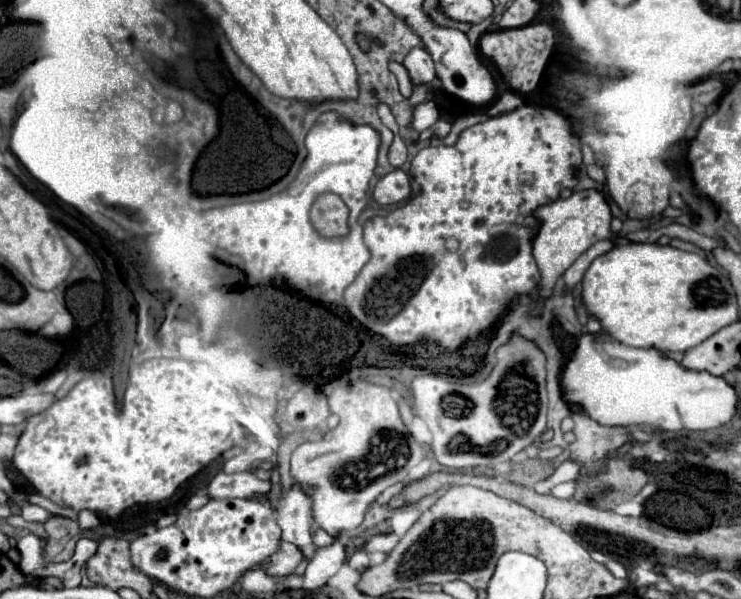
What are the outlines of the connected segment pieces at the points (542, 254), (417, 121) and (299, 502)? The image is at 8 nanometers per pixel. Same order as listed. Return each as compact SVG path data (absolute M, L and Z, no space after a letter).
M585 189L585 191L575 191L571 197L567 199L557 199L549 205L543 205L535 211L537 219L543 221L537 237L533 239L533 255L535 261L539 265L541 271L541 291L539 297L549 297L557 285L557 281L561 279L561 275L565 273L565 269L581 255L585 253L593 243L601 241L601 239L609 239L615 245L627 245L629 239L625 237L617 237L611 233L611 207L607 203L607 197L597 191L597 189Z
M429 101L429 103L423 103L423 105L417 107L415 119L413 119L413 127L415 127L417 131L425 131L425 129L429 129L437 119L439 119L439 109L435 107L433 101Z
M293 485L291 489L283 491L277 517L277 525L283 531L283 541L299 545L305 557L313 557L315 553L315 545L311 543L311 529L313 529L311 505L313 505L311 495L303 491L301 485Z

